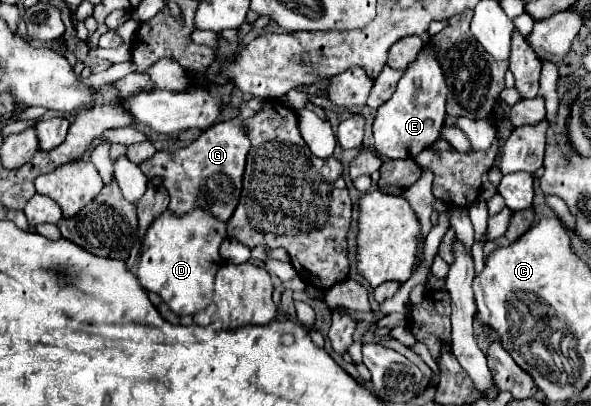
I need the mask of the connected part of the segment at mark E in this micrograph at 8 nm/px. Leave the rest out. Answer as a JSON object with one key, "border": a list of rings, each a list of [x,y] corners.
{"border":[[[426,49],[420,51],[418,59],[410,63],[404,77],[398,81],[398,87],[384,105],[378,107],[374,119],[374,145],[382,157],[388,159],[406,159],[416,157],[420,151],[430,147],[444,125],[446,117],[446,81],[442,67],[434,55],[434,51]]]}

